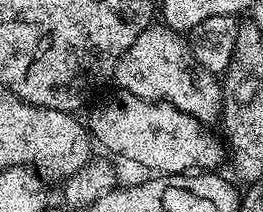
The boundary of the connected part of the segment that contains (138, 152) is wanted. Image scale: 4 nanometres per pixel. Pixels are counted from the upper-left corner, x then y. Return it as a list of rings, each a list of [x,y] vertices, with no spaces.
[[[117,92],[117,95],[115,95],[114,98],[109,98],[105,103],[102,104],[102,106],[95,107],[94,110],[89,114],[89,122],[87,118],[87,129],[91,135],[92,141],[96,143],[96,145],[98,142],[98,144],[101,145],[103,149],[110,150],[110,152],[105,152],[108,152],[110,155],[122,154],[122,156],[125,157],[127,161],[134,162],[135,165],[142,166],[143,169],[149,170],[145,172],[152,172],[157,176],[168,176],[170,174],[187,174],[190,172],[213,172],[218,169],[217,165],[219,165],[220,162],[224,160],[224,158],[226,161],[227,158],[226,143],[222,141],[218,135],[217,139],[215,135],[208,134],[208,132],[205,131],[208,129],[206,129],[202,123],[196,122],[195,119],[193,119],[193,117],[191,117],[191,115],[189,115],[187,112],[179,112],[179,108],[175,108],[170,102],[148,102],[147,100],[143,100],[134,94]]]

